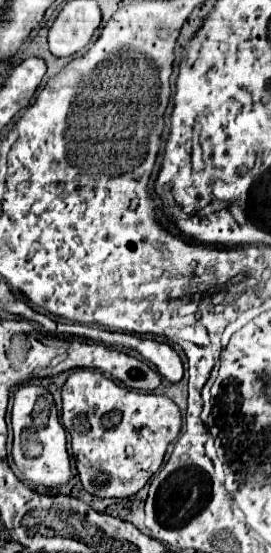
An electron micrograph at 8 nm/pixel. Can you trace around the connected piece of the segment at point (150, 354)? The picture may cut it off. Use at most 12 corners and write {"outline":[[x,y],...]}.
{"outline":[[127,335],[127,347],[151,361],[171,383],[183,377],[183,363],[167,343]]}

